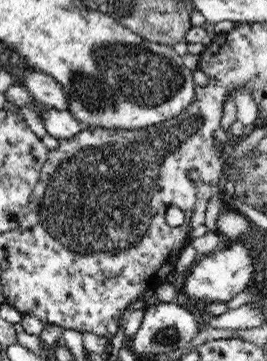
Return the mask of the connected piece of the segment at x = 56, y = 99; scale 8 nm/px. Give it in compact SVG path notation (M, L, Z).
M27 69L22 73L22 84L34 96L35 100L52 109L68 111L70 98L67 98L66 90L54 78L48 74Z

